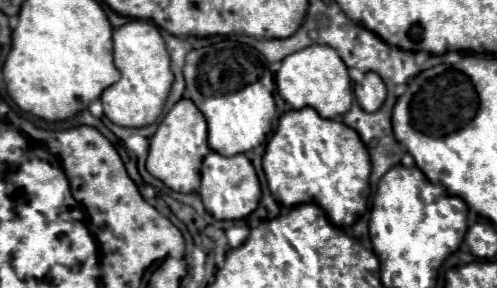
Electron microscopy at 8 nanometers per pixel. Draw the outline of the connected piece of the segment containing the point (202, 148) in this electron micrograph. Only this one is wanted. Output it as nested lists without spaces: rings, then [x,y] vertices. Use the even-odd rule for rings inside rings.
[[[181,98],[169,110],[169,114],[159,124],[155,136],[151,138],[151,148],[147,156],[147,172],[159,178],[165,186],[169,186],[175,192],[195,192],[201,184],[199,168],[207,152],[209,152],[209,144],[207,144],[205,116],[199,112],[199,108],[191,100]]]

